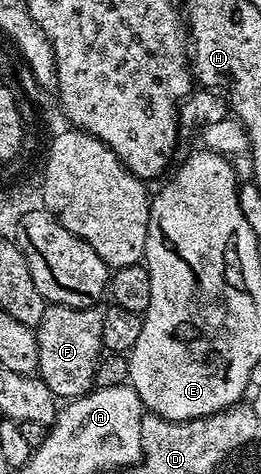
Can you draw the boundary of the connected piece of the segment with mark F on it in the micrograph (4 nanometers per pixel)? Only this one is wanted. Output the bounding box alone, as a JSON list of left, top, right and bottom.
[35,304,105,403]

